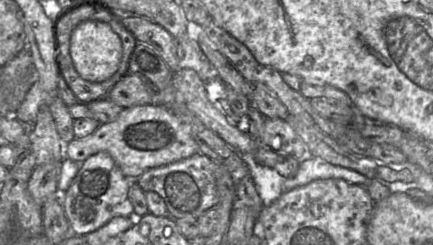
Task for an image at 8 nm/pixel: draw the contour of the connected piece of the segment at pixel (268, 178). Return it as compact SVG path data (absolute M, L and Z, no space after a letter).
M239 154L247 165L263 206L269 206L283 193L285 180L276 170L258 164L253 154Z

